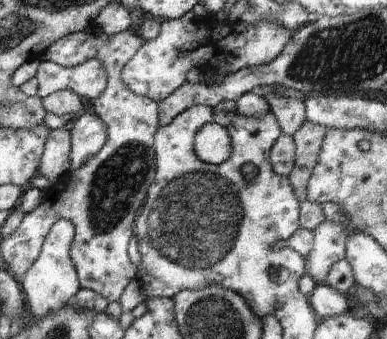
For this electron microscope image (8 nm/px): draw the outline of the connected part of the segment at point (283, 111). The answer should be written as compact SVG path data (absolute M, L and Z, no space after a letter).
M269 85L256 86L251 91L262 96L274 113L274 119L280 125L284 135L292 137L297 129L306 121L305 102L296 98L276 97Z

